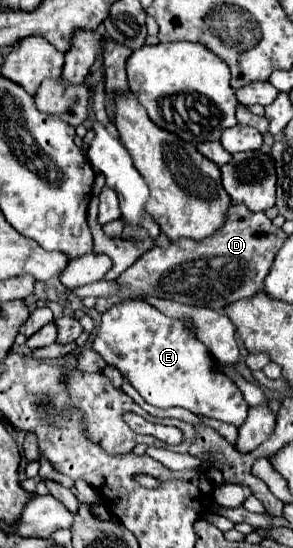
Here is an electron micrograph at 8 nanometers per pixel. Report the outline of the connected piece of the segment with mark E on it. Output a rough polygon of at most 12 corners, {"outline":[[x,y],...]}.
{"outline":[[134,298],[96,350],[158,408],[242,426],[248,404],[180,320]]}

